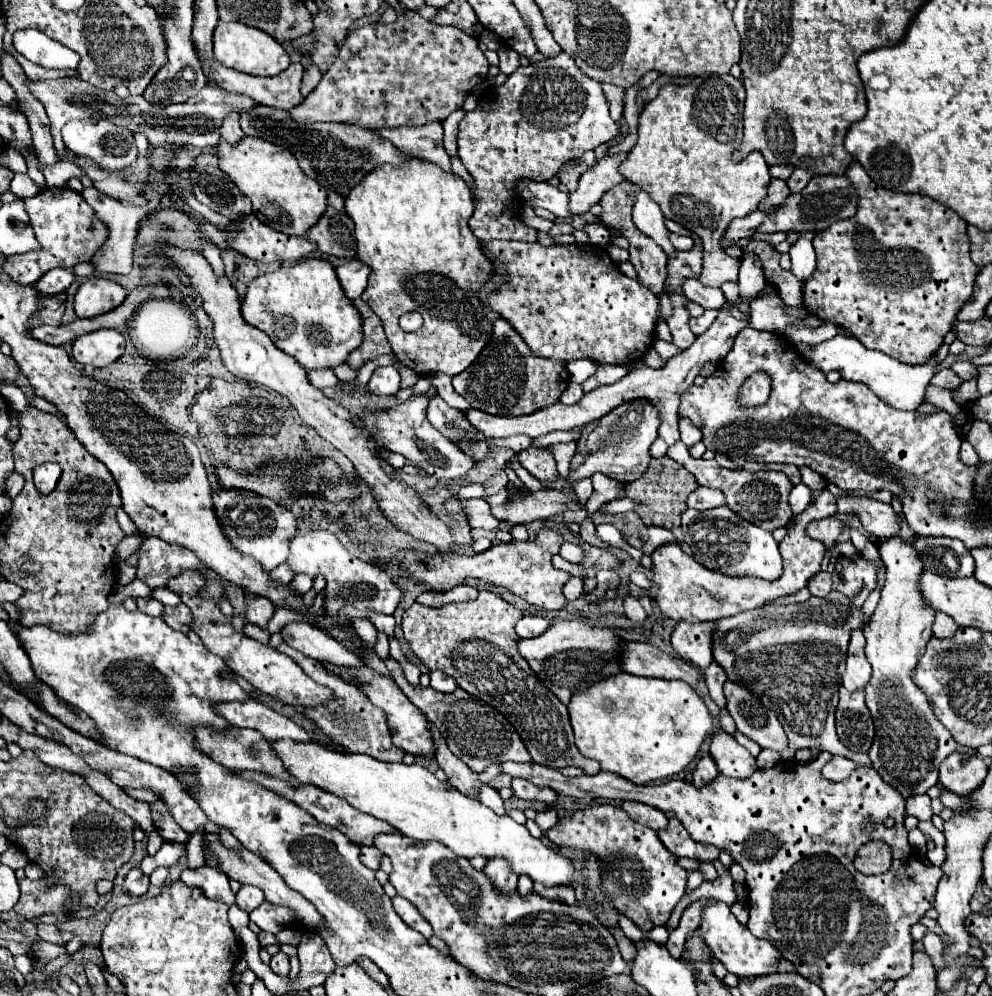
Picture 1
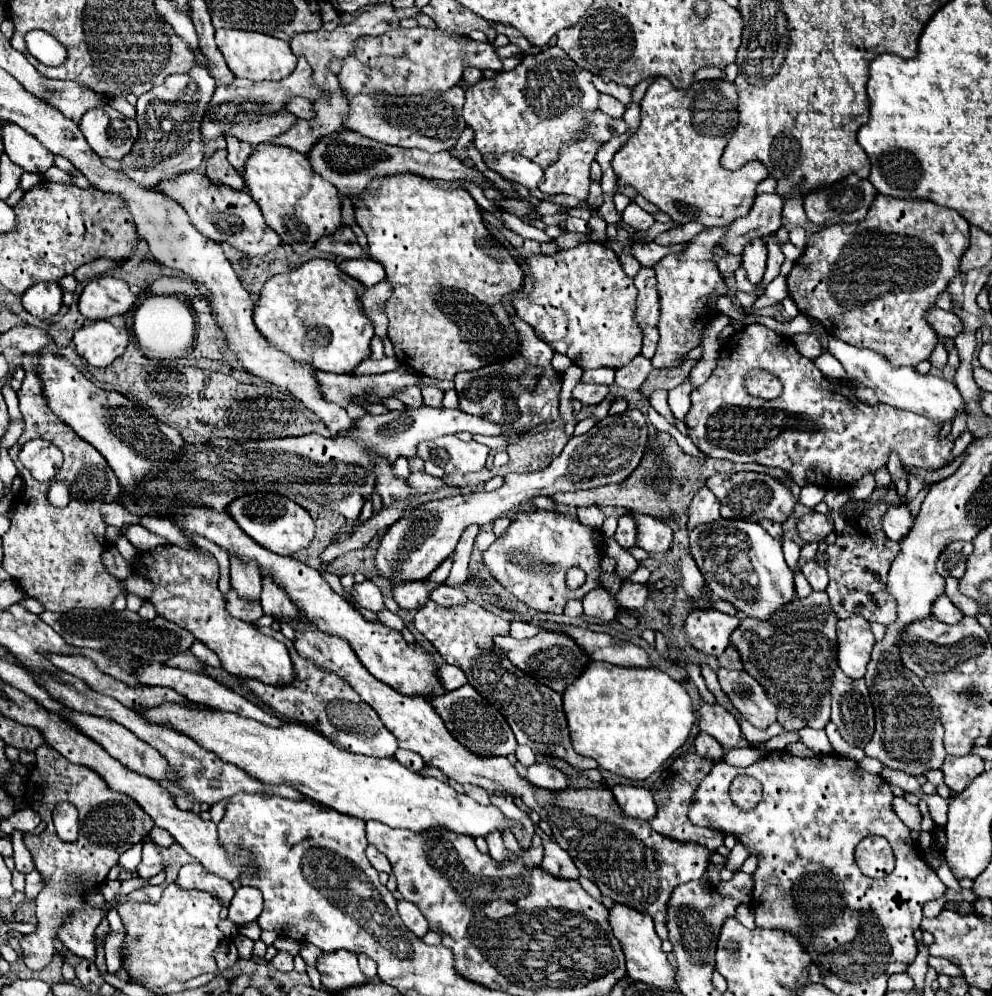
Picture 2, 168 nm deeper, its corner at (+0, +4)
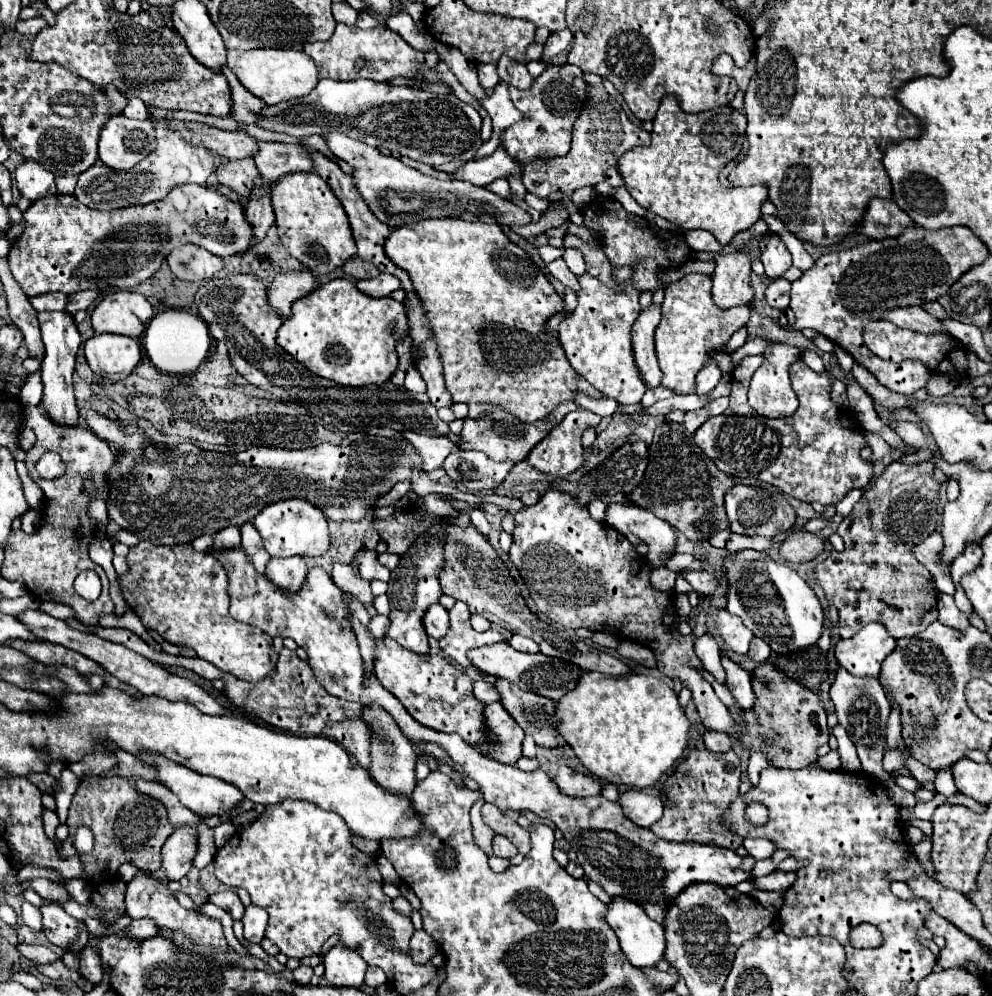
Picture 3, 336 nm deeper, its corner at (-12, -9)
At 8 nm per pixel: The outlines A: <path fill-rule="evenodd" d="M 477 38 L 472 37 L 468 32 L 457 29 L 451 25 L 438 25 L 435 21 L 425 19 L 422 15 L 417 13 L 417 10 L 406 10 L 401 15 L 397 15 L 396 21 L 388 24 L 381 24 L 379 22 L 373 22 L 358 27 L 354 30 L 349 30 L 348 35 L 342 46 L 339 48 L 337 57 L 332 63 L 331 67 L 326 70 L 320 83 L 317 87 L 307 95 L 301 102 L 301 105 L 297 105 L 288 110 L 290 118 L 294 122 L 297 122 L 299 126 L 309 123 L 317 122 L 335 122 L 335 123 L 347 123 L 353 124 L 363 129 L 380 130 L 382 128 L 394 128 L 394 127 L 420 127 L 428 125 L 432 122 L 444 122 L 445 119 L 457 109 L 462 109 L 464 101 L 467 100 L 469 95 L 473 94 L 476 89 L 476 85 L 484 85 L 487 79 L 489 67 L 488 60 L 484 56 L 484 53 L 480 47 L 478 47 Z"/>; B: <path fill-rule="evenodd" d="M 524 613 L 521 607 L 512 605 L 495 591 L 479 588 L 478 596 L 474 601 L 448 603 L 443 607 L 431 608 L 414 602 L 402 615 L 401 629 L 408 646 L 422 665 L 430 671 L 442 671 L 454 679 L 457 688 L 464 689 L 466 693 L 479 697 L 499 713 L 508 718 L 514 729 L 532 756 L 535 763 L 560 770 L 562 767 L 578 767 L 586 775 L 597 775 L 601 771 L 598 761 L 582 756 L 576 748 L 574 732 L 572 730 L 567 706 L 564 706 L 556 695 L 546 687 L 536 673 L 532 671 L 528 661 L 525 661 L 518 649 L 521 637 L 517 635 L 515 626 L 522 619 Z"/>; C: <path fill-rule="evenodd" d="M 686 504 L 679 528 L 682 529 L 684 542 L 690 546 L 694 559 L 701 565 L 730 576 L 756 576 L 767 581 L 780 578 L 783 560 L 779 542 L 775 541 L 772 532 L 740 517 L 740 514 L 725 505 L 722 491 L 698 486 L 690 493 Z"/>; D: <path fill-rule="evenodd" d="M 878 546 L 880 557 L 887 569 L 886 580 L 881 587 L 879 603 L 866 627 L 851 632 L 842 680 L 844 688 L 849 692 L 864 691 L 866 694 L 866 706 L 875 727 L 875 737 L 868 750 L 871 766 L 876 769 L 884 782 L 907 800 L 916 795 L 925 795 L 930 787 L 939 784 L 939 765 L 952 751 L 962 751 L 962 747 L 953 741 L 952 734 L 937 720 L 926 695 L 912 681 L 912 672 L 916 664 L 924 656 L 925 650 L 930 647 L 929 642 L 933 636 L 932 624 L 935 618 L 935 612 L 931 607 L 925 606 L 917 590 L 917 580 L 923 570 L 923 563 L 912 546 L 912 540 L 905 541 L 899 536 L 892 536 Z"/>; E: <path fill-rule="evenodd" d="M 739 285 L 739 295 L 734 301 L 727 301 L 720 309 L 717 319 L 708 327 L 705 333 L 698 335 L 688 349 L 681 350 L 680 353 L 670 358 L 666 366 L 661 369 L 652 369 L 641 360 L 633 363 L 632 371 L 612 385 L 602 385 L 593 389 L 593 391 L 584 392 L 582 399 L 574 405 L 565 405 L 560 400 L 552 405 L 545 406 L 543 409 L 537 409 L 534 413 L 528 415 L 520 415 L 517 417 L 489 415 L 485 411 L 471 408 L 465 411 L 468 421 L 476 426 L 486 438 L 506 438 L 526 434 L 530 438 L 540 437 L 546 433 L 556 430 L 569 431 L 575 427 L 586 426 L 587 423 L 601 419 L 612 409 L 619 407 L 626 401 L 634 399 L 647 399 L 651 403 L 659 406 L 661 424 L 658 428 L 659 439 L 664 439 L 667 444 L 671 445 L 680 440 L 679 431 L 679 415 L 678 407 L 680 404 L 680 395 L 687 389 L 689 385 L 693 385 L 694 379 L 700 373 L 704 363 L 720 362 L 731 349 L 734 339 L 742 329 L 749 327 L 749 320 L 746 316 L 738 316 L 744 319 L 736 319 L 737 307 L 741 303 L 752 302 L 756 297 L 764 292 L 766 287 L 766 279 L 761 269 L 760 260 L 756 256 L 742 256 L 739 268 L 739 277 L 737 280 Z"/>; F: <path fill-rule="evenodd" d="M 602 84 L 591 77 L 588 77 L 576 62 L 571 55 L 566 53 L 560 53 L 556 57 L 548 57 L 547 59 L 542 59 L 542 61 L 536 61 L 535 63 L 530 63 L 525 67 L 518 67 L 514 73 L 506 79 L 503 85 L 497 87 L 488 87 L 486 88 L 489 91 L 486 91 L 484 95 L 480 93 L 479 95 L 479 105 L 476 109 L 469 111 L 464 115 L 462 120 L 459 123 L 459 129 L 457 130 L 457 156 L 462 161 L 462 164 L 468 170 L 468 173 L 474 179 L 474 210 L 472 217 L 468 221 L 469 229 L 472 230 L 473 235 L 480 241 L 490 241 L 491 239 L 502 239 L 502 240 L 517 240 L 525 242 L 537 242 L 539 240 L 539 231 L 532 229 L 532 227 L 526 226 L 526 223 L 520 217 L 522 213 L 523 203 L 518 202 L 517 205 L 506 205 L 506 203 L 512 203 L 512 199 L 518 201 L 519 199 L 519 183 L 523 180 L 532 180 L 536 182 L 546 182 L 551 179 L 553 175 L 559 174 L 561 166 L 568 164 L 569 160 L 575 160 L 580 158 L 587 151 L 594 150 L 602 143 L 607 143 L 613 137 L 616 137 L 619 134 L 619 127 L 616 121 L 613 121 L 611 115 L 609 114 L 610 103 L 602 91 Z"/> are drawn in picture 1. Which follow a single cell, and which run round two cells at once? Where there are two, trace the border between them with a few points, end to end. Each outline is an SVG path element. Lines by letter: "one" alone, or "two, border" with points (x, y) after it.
A: one
B: one
C: two, border (724, 504), (702, 510), (692, 507), (687, 508)
D: two, border (863, 630), (865, 658), (871, 669), (871, 676), (863, 690)
E: one
F: one

